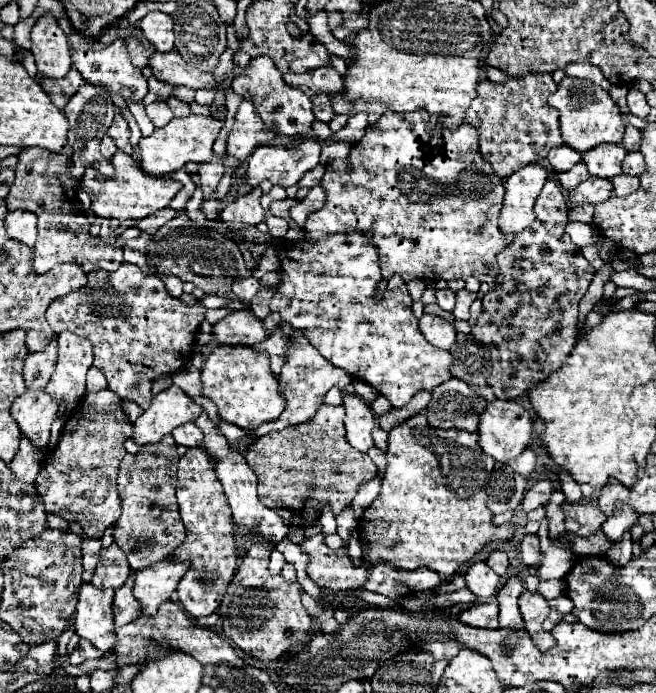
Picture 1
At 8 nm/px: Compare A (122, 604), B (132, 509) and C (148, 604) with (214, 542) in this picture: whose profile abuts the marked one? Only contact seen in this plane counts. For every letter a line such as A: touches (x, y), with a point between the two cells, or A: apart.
A: apart
B: touches (178, 508)
C: touches (184, 573)

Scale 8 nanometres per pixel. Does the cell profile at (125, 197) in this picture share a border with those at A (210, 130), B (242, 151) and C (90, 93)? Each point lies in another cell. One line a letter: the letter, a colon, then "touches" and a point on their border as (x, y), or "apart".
A: touches (146, 172)
B: apart
C: touches (113, 169)

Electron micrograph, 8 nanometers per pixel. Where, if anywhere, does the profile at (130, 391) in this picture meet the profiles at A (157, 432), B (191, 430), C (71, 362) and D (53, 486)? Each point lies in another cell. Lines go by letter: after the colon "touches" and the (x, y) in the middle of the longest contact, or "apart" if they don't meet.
A: touches (149, 404)
B: apart
C: touches (85, 339)
D: touches (114, 393)

